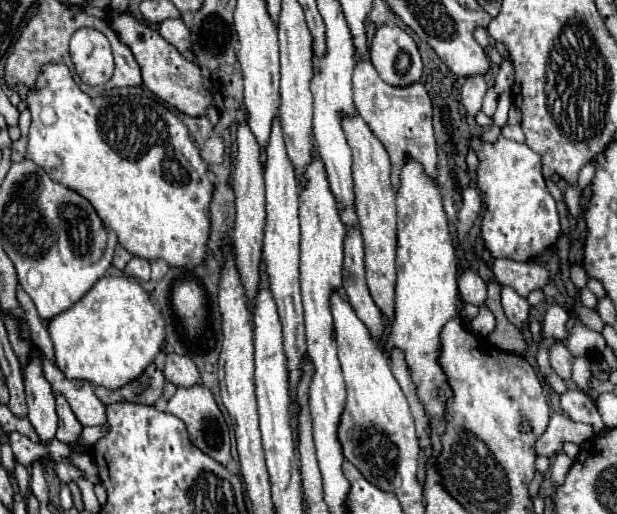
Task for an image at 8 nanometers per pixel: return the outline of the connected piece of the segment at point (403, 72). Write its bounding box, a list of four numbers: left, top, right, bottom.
[369,25,423,87]

